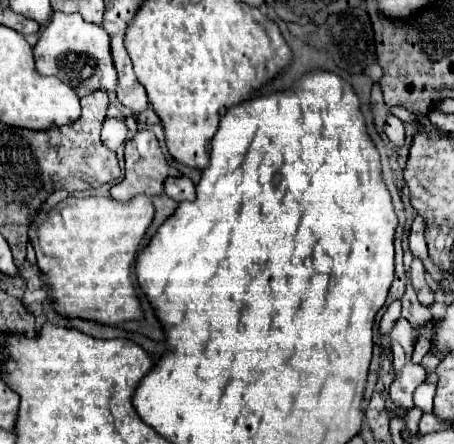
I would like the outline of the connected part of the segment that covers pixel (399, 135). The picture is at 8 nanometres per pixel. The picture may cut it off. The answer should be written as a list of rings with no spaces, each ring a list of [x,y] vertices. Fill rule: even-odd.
[[[390,114],[390,116],[386,118],[386,128],[384,128],[384,132],[386,132],[386,136],[390,138],[390,142],[392,142],[394,146],[398,146],[398,148],[404,146],[406,128],[404,128],[404,122],[402,122],[400,118],[396,118],[396,116]]]

